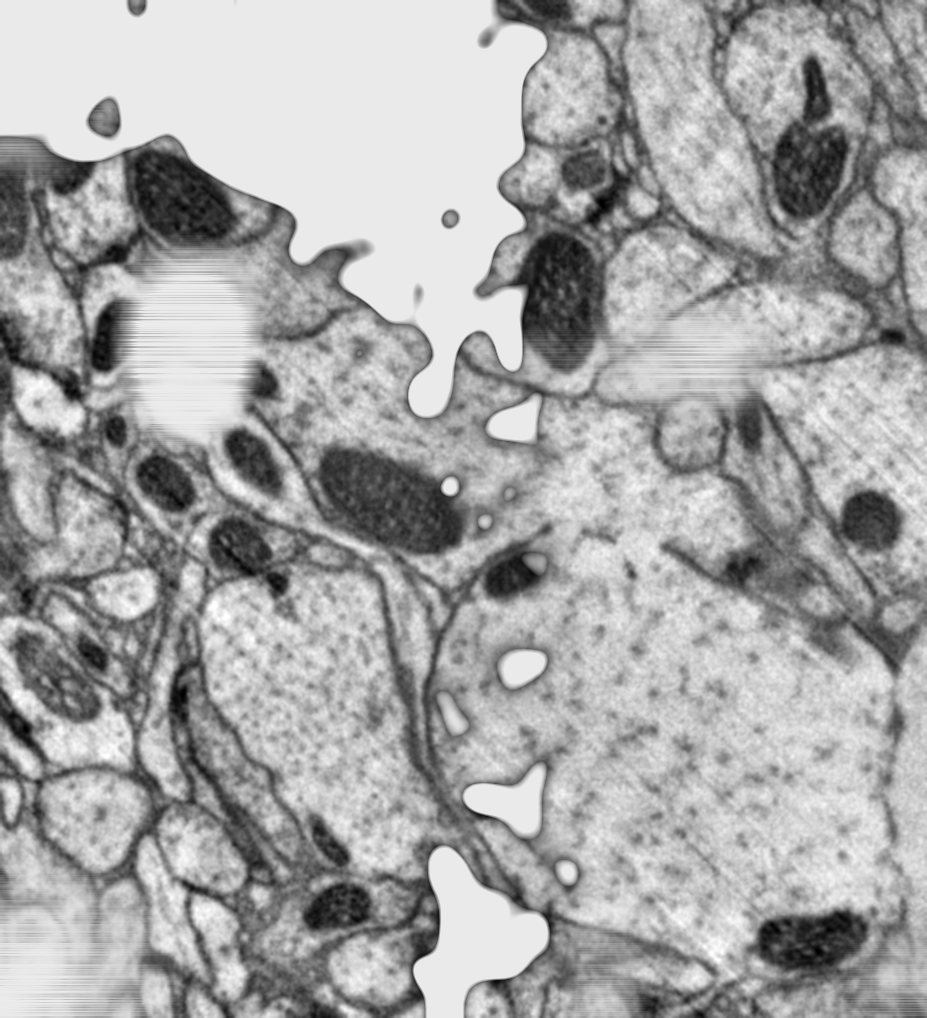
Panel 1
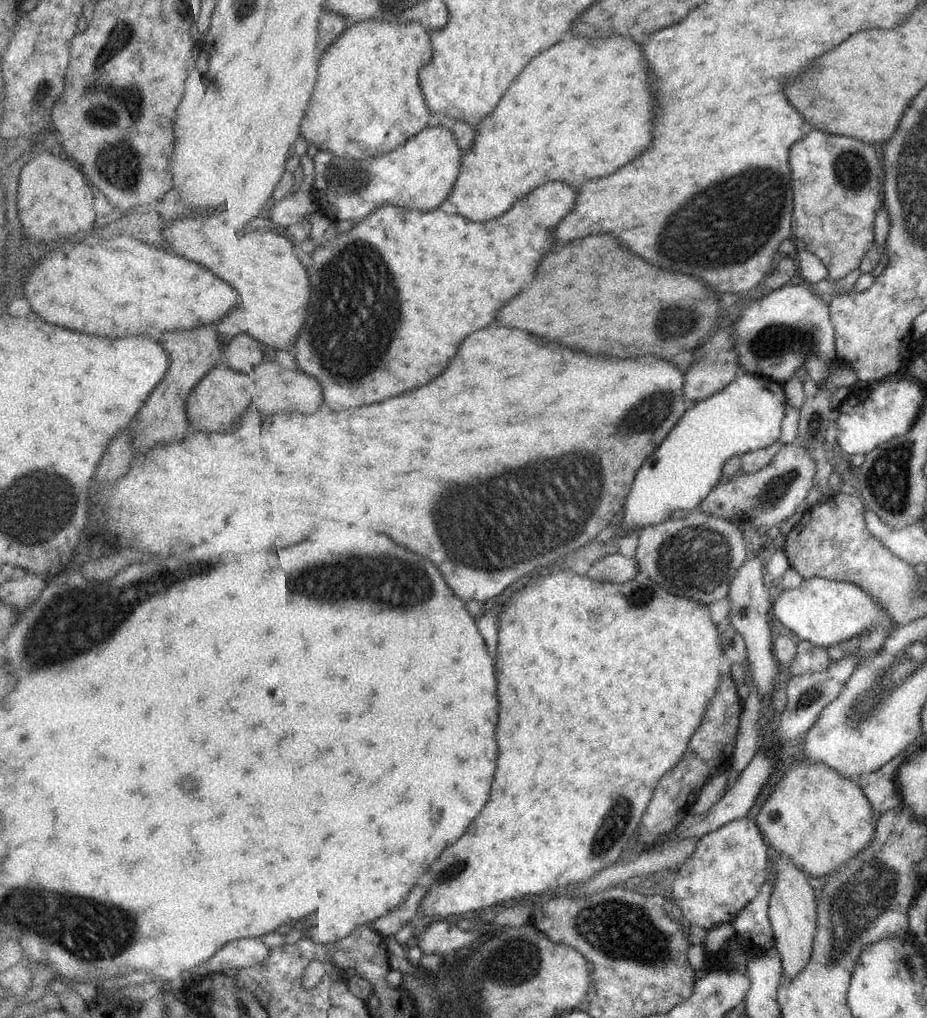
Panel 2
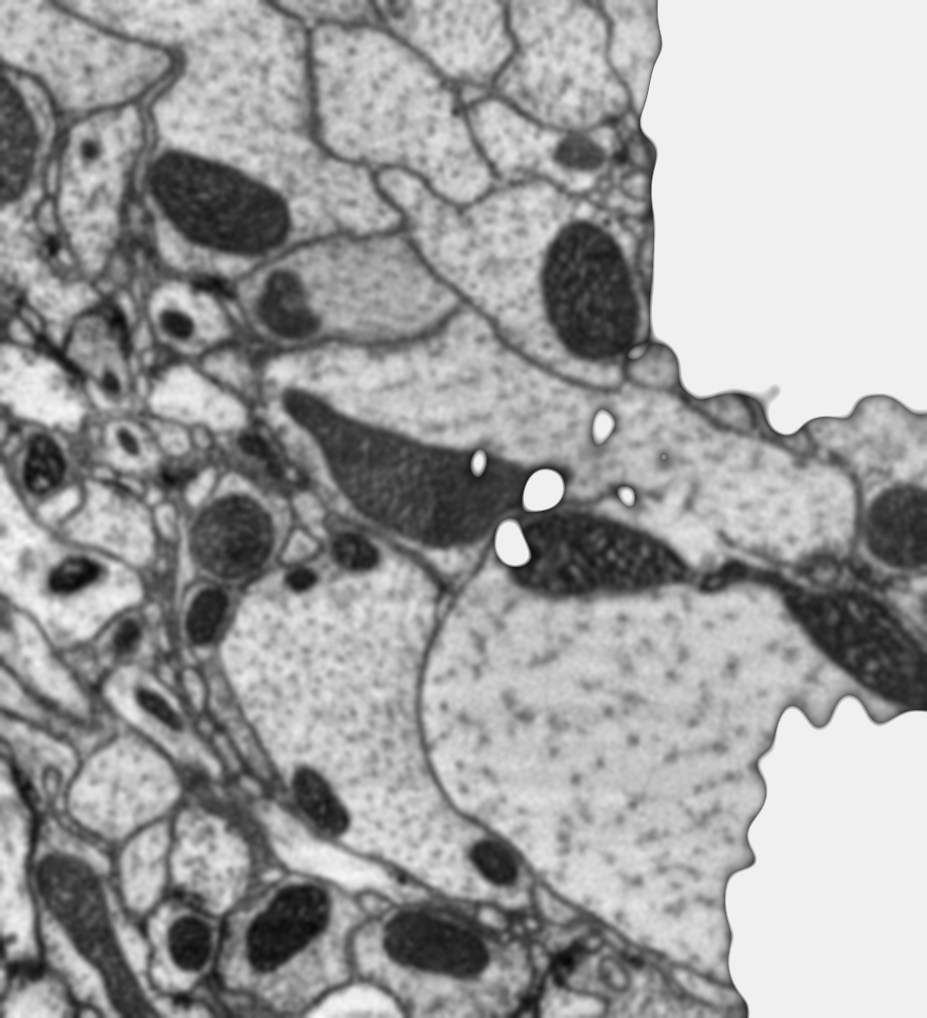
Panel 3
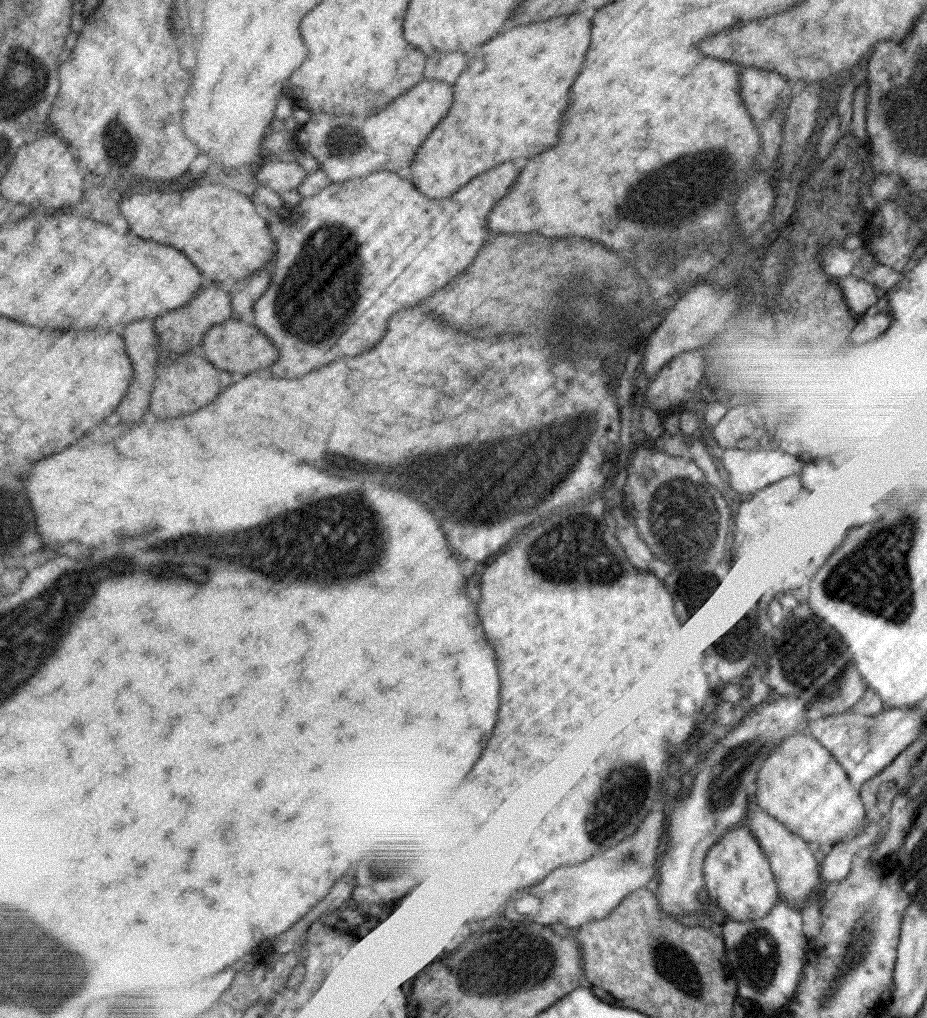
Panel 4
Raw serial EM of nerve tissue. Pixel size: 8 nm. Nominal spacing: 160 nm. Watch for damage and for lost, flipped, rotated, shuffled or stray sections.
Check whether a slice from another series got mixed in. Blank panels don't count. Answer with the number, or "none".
none

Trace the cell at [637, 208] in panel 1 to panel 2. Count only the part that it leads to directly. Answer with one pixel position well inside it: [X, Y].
[296, 206]

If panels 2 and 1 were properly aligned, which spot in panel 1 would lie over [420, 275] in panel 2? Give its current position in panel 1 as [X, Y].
[508, 258]

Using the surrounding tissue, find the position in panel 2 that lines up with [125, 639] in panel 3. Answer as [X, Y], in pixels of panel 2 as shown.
[803, 656]

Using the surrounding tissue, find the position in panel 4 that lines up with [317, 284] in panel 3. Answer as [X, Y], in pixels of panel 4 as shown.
[599, 274]

